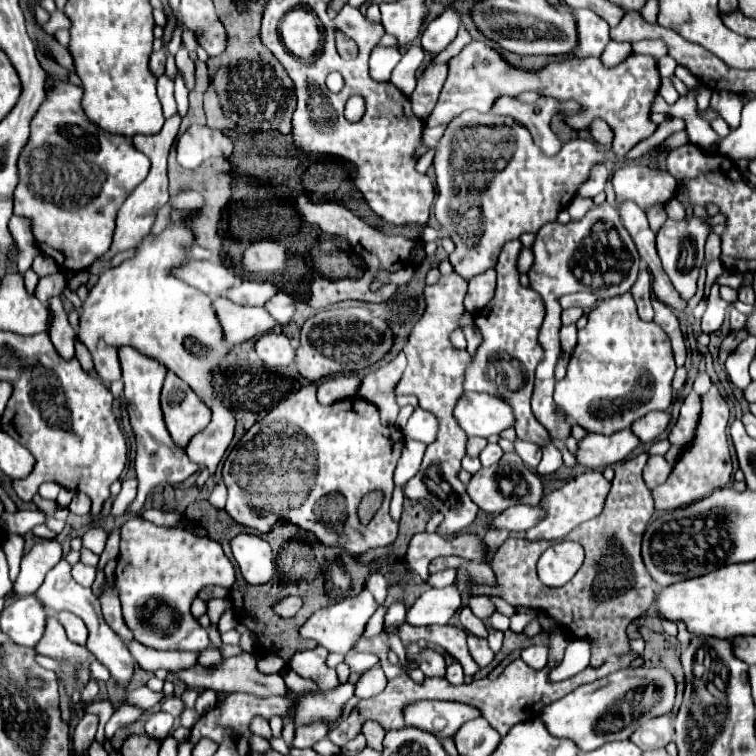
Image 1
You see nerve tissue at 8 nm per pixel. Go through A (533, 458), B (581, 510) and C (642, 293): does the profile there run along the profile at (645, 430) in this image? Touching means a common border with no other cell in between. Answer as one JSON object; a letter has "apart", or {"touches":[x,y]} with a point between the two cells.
{"A":"apart","B":"apart","C":"apart"}

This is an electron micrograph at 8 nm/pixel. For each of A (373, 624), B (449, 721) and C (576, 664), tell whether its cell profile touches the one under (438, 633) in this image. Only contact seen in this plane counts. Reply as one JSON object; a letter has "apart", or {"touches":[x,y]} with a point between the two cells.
{"A":"apart","B":"apart","C":"apart"}

